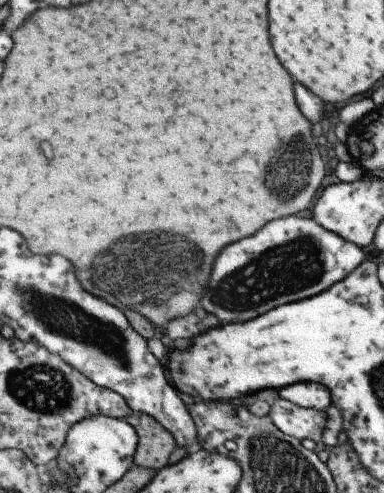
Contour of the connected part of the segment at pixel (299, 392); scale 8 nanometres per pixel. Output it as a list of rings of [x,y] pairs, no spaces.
[[[302,382],[292,384],[277,391],[280,398],[300,406],[323,410],[331,405],[330,392],[327,387],[316,382]]]

